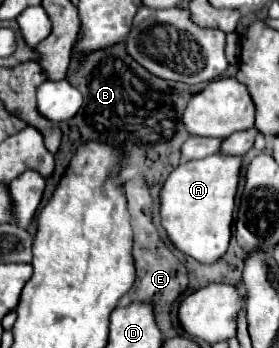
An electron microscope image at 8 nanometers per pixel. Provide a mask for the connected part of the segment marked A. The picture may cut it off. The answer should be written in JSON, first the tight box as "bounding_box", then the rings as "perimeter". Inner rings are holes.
{"bounding_box":[160,154,242,264],"perimeter":[[[214,154],[202,160],[180,164],[164,182],[164,188],[160,192],[162,226],[166,228],[176,248],[198,262],[212,264],[228,250],[240,168],[242,158]]]}

